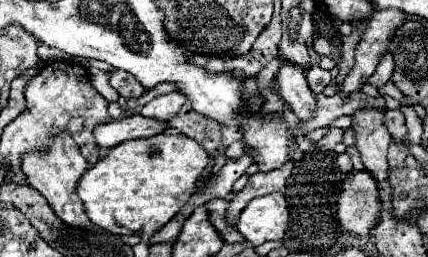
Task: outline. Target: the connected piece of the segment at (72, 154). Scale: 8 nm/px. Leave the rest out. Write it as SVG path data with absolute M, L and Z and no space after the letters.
M61 133L61 137L57 137L57 141L53 141L53 149L49 149L49 153L29 153L29 157L25 157L23 161L23 169L25 175L29 177L29 185L33 189L37 189L49 203L49 207L53 209L53 213L57 213L57 217L67 223L69 227L81 229L81 231L93 231L93 223L89 221L81 199L77 197L77 183L83 177L83 173L89 169L85 157L81 155L81 151L77 149L77 143L69 137L69 133Z

